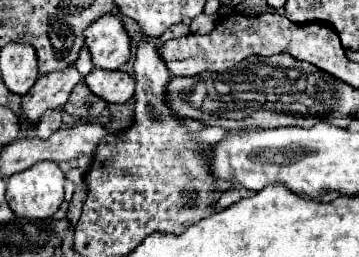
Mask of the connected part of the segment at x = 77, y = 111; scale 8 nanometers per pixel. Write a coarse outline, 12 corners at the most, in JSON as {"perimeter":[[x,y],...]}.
{"perimeter":[[84,83],[62,107],[76,119],[98,119],[108,109]]}

